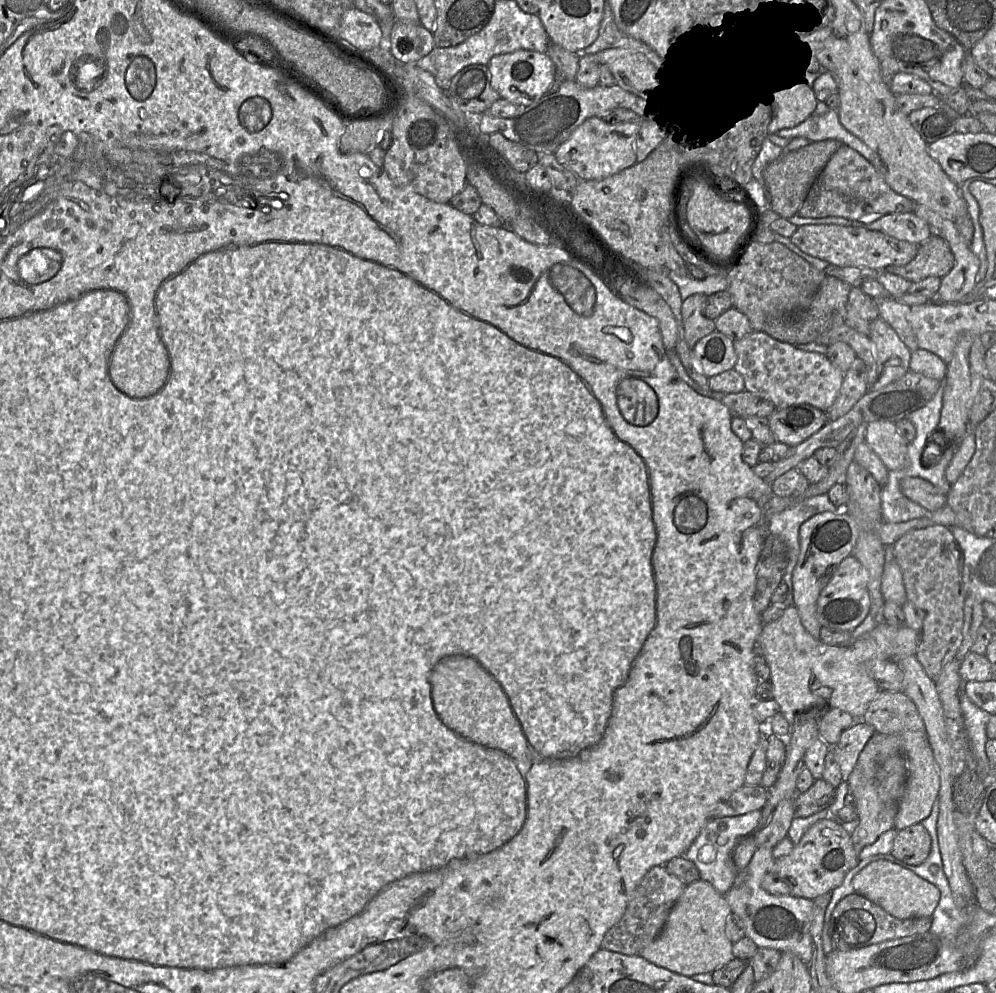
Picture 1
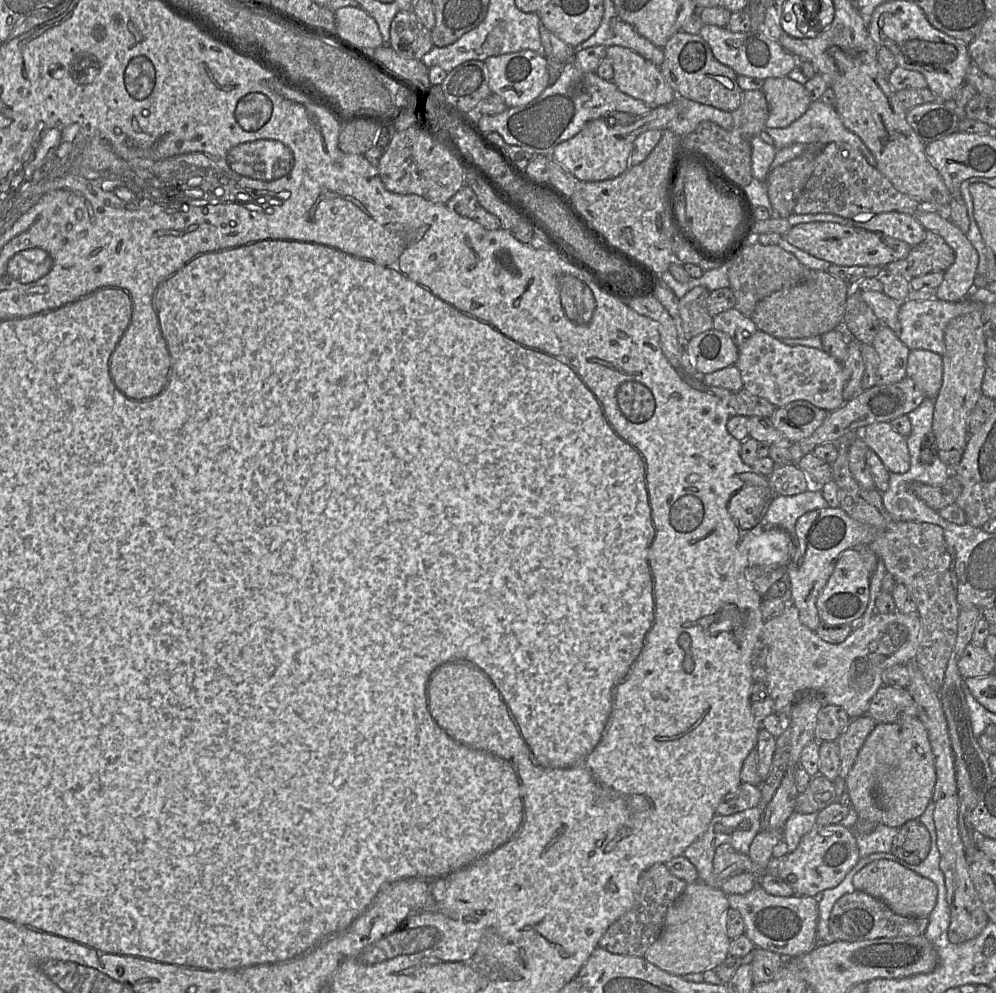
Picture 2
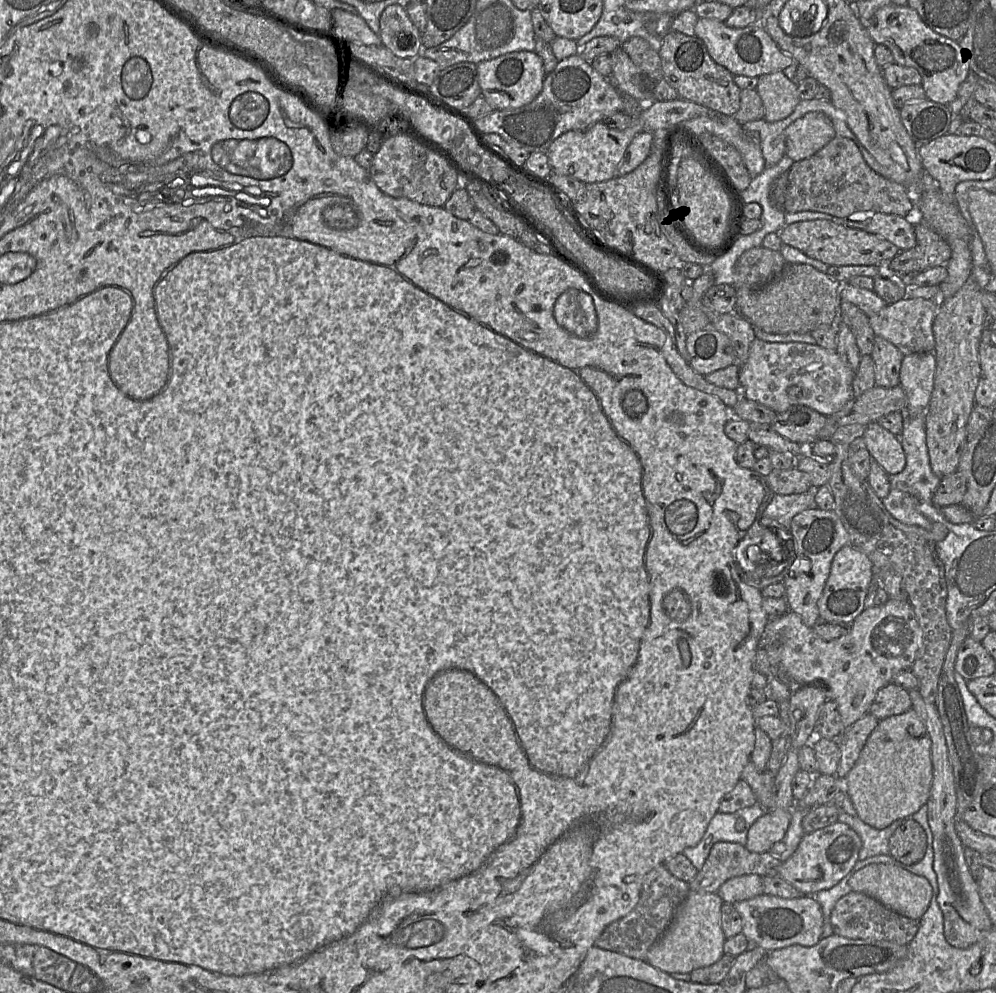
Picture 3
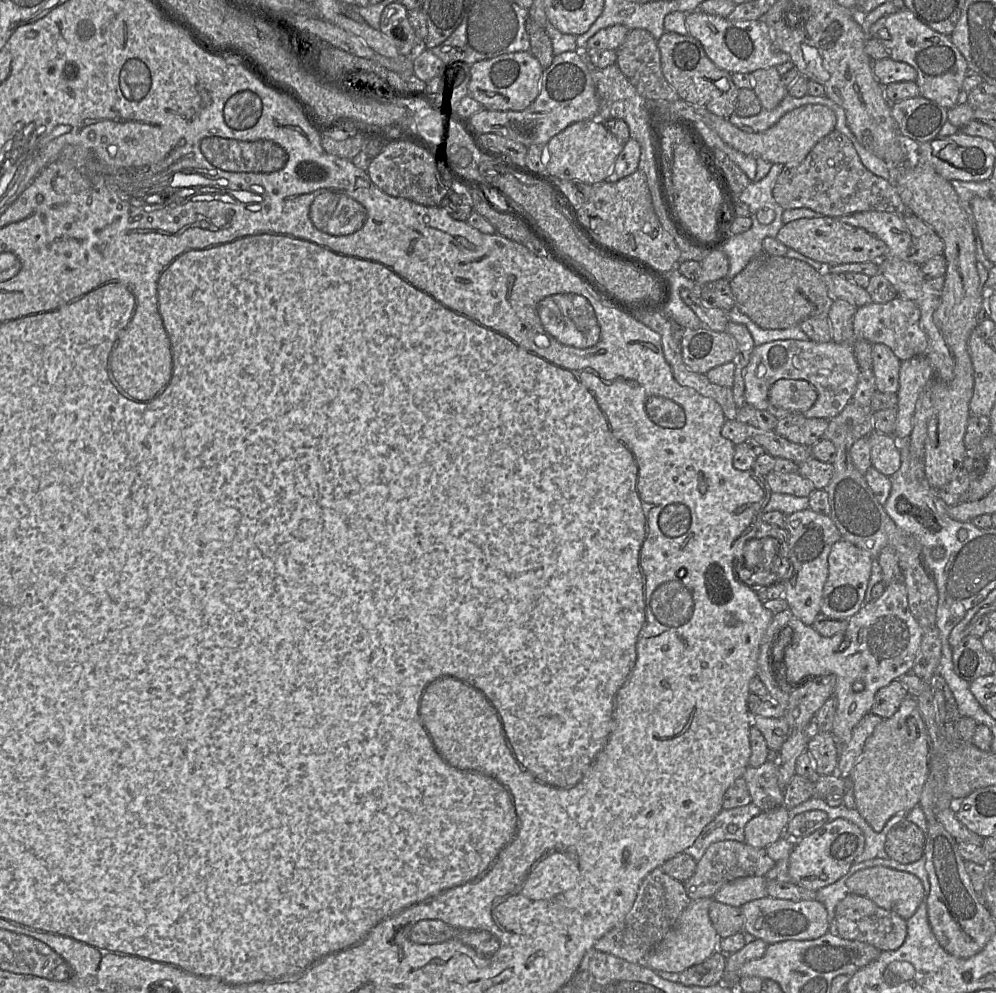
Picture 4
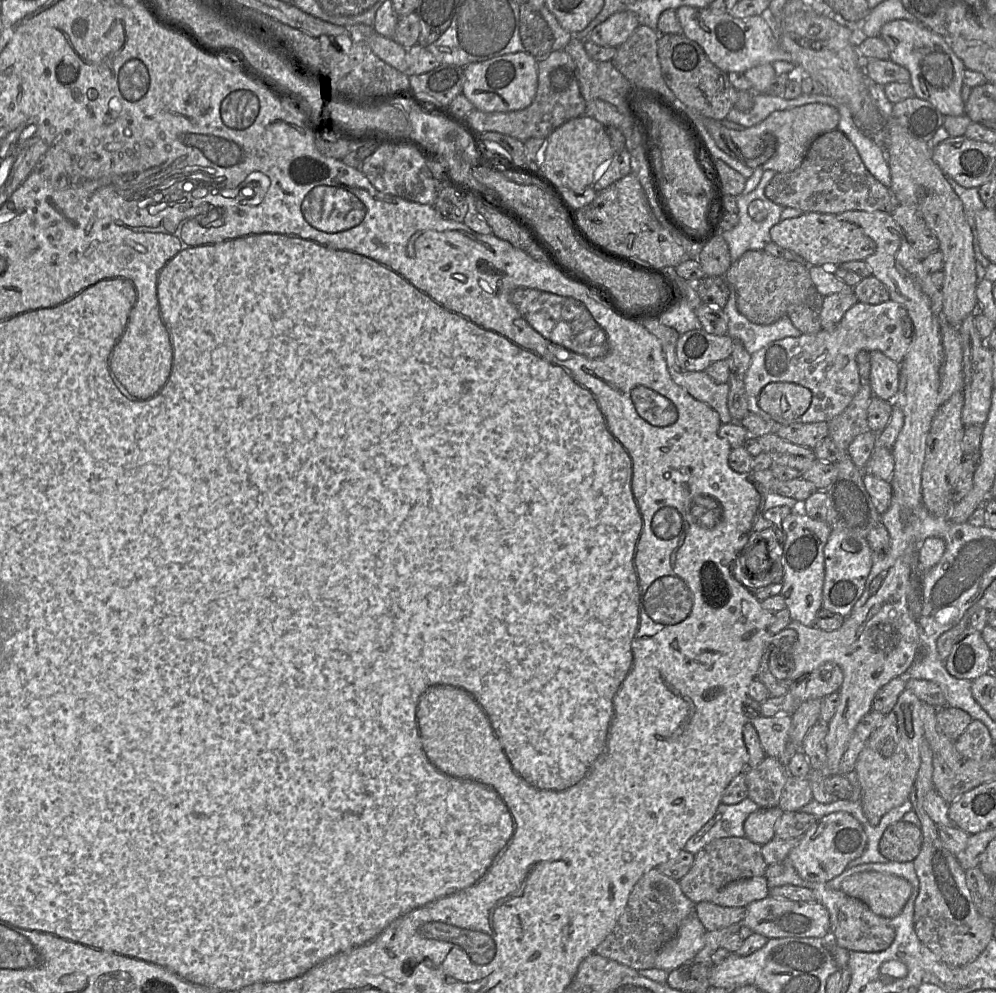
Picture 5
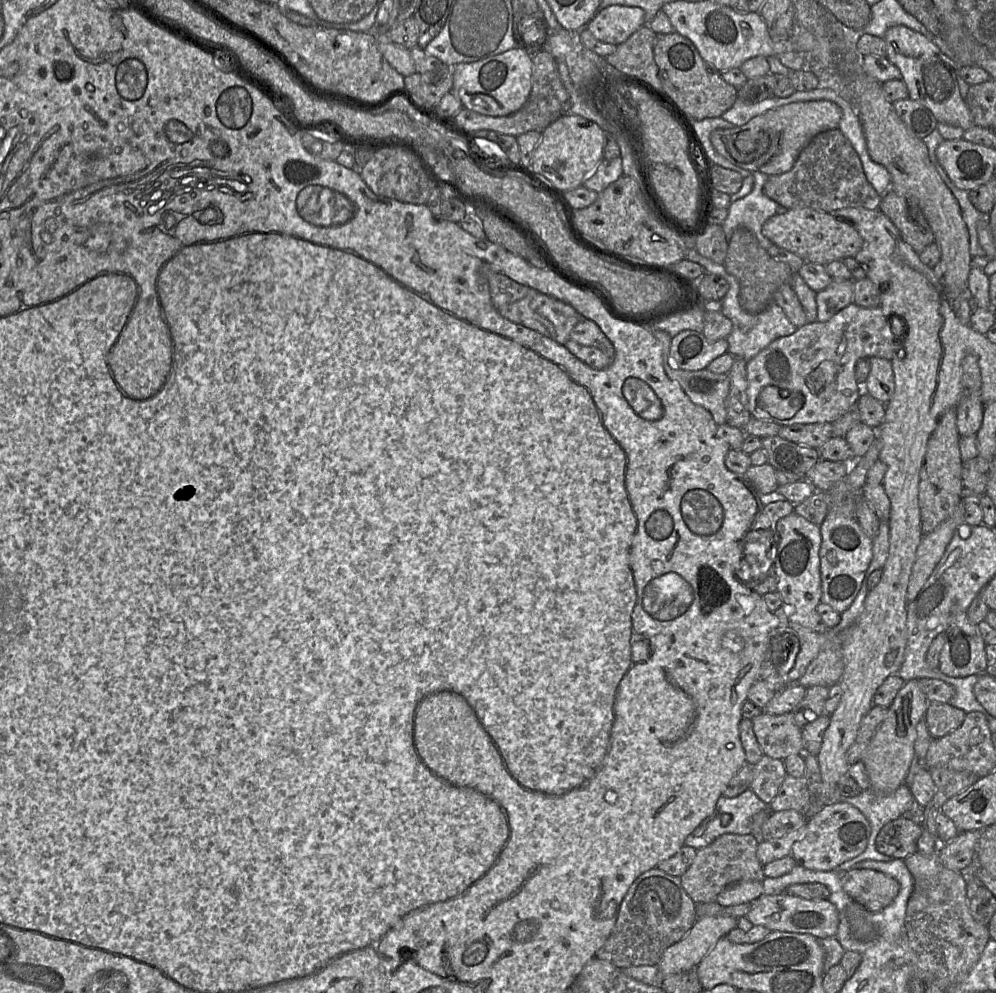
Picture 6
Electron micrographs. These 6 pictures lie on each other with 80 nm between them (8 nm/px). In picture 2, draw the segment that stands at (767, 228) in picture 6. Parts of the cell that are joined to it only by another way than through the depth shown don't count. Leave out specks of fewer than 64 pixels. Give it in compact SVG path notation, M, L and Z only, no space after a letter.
M806 222L792 226L782 235L790 244L808 254L838 266L878 266L904 259L912 249L906 242L881 232L871 232L835 222Z

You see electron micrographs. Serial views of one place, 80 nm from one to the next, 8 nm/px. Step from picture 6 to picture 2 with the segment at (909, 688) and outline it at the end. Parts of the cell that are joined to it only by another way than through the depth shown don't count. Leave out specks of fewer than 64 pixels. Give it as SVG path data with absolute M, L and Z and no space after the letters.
M918 717L877 724L845 778L850 806L858 818L895 828L924 813L932 800L935 784L935 758L927 730Z

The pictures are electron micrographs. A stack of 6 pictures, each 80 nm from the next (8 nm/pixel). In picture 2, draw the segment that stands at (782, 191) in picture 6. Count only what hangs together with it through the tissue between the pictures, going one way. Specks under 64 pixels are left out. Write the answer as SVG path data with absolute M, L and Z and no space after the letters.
M846 142L825 145L815 158L815 169L794 207L794 214L829 213L843 218L861 220L883 212L915 215L920 202L903 194L871 166L860 150Z

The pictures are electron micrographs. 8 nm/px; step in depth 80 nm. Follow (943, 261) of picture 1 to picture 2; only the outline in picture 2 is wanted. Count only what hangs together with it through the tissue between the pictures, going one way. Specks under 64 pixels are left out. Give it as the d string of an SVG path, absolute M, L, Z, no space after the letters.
M926 230L921 243L912 247L904 259L884 266L884 270L912 279L932 272L945 272L954 261L954 251L945 240L935 232Z

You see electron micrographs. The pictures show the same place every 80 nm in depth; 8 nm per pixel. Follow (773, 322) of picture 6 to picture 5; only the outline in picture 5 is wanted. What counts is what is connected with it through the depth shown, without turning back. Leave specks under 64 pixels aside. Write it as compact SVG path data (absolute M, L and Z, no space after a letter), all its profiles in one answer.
M729 288L729 297L723 311L728 318L727 335L733 341L740 341L751 355L774 341L802 335L788 316L782 317L769 325L750 322L739 313L732 288Z

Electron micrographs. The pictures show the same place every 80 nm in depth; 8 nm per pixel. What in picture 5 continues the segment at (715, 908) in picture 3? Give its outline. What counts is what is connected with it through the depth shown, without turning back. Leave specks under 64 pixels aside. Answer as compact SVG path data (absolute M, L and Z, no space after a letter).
M695 913L688 916L677 934L658 952L655 968L671 972L691 962L704 947L706 929Z

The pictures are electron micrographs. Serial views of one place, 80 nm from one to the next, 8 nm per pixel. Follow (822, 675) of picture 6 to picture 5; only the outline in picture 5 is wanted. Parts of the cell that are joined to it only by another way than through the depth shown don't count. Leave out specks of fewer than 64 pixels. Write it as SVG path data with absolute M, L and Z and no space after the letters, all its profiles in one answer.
M826 662L789 686L789 692L799 705L810 699L823 699L833 692L838 692L843 681L841 668Z

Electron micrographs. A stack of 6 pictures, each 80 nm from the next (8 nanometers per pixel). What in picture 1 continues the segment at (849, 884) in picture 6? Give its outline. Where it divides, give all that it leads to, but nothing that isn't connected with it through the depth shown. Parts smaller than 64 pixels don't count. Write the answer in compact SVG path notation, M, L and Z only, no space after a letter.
M888 860L873 861L853 878L855 892L899 919L931 917L940 899L939 889L913 871Z

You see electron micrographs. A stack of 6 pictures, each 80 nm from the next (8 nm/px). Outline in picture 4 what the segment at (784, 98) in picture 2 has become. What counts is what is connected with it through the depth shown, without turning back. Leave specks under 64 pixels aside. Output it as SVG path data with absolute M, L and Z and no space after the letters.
M776 66L759 69L751 73L754 78L754 92L766 110L775 109L788 95L788 89L781 81Z

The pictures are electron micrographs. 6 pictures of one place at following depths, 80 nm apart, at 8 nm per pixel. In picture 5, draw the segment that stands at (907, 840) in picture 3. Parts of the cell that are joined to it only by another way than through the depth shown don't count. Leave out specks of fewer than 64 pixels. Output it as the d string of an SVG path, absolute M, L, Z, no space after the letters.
M901 820L888 826L879 842L879 851L892 862L913 862L923 845L922 831Z

